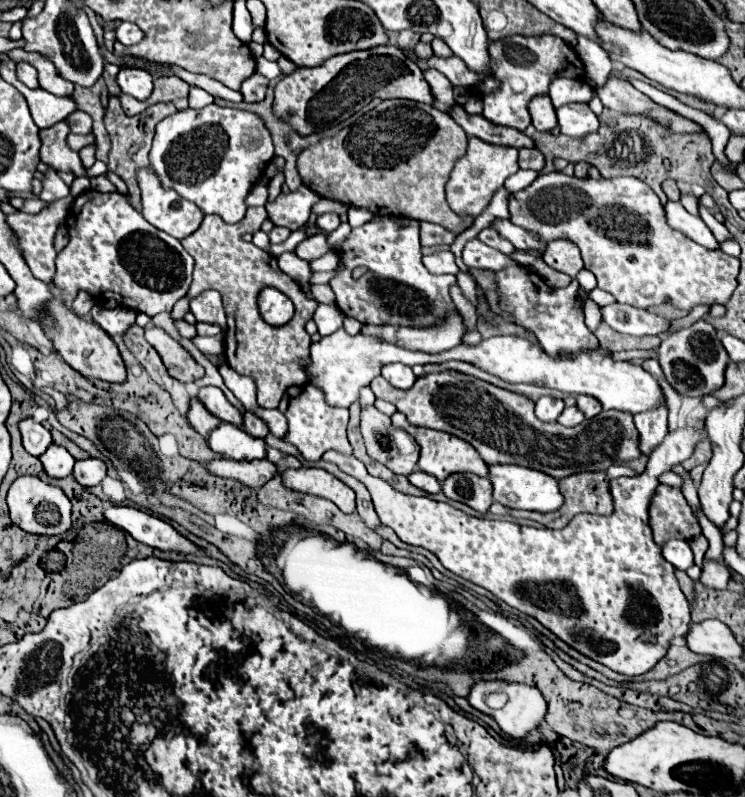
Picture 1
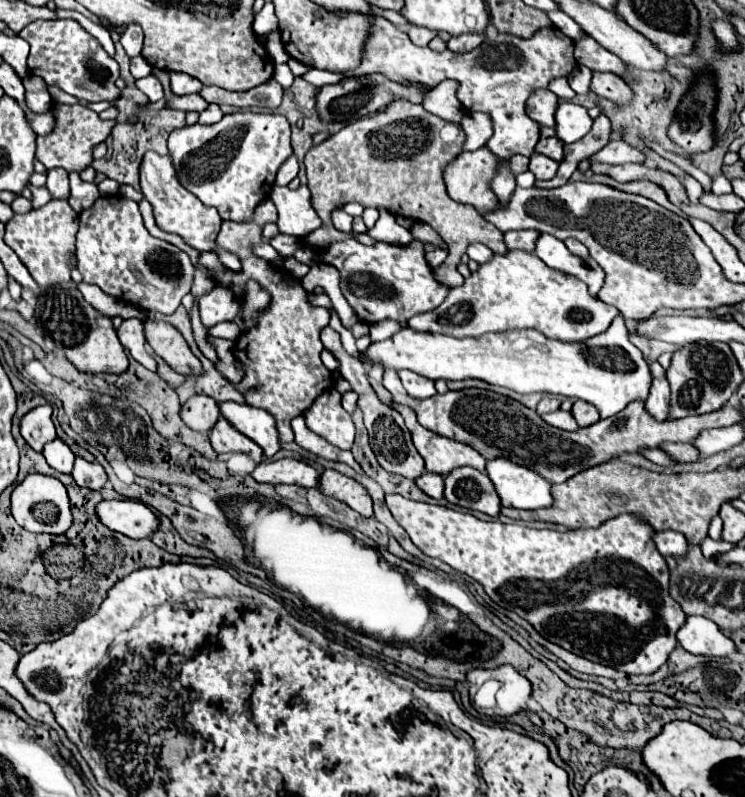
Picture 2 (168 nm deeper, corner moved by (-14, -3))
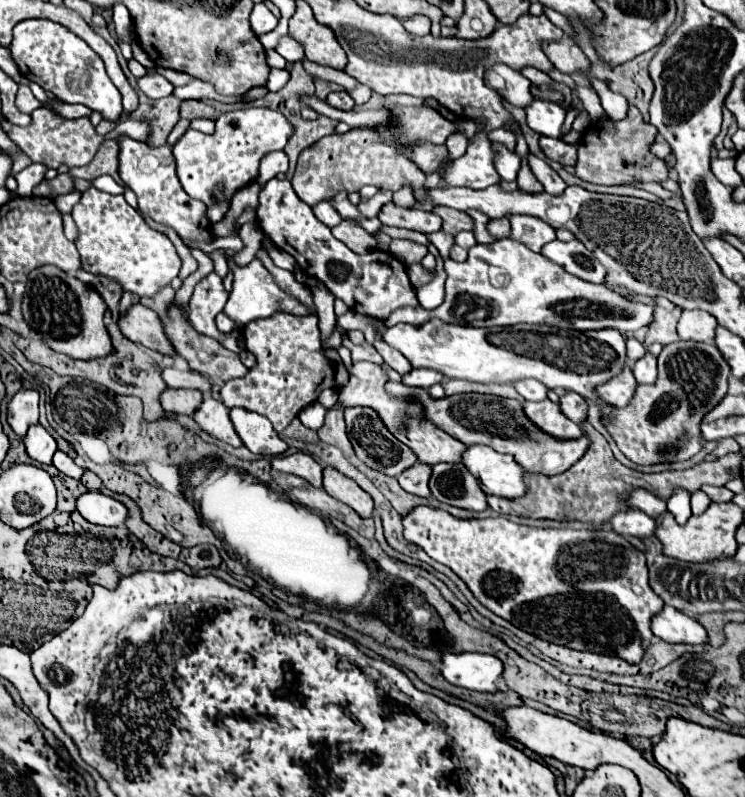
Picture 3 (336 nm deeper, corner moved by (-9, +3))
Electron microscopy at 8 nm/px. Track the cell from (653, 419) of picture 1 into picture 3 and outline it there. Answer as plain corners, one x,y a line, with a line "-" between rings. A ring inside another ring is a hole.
647,351
635,365
633,365
633,375
637,383
655,383
657,379
657,359

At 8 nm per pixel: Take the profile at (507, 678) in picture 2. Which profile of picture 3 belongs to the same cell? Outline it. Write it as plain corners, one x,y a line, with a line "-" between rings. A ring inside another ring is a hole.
443,653
441,675
451,683
471,691
495,693
495,681
503,673
503,663
483,653

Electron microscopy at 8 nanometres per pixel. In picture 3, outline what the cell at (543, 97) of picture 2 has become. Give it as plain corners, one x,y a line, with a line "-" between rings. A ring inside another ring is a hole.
491,65
485,71
485,83
487,83
487,75
491,73
497,73
501,77
501,87
497,87
497,93
501,93
505,101
509,101
515,107
525,107
533,101
533,95
529,91
531,83
521,73
509,69
507,65

